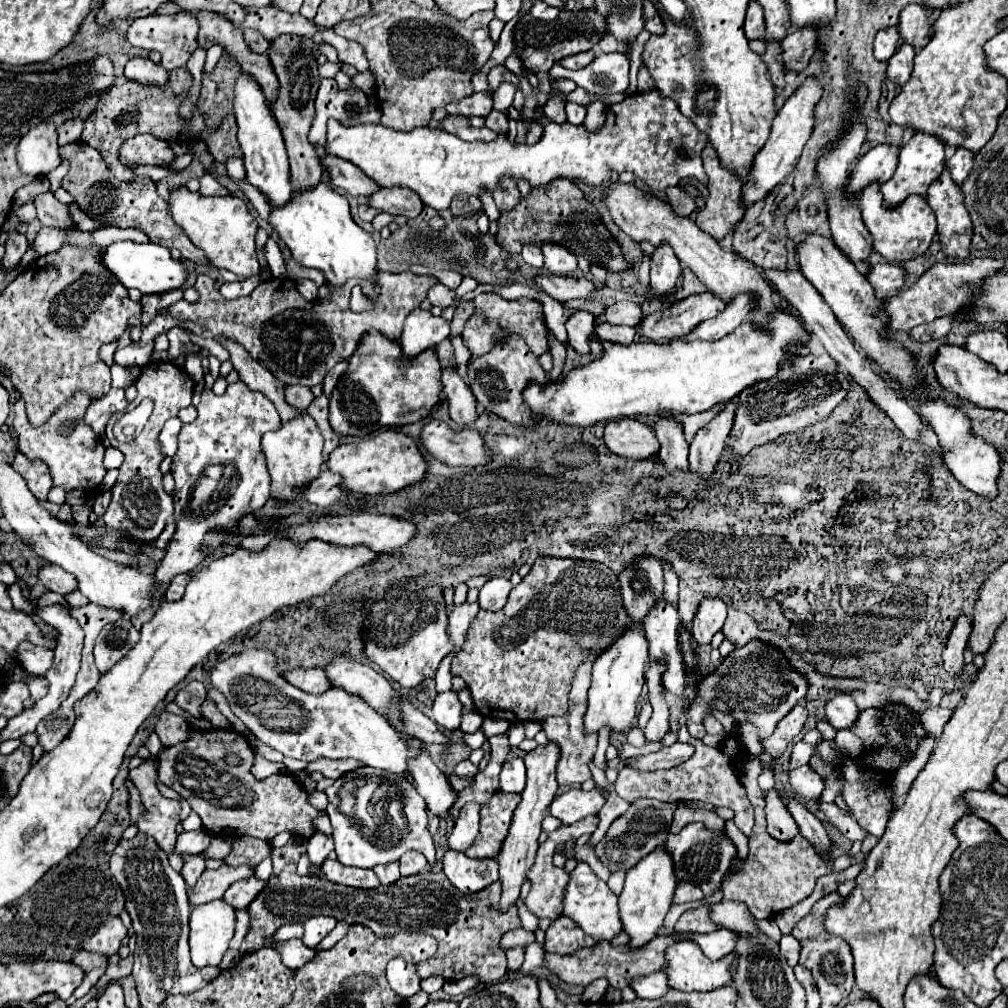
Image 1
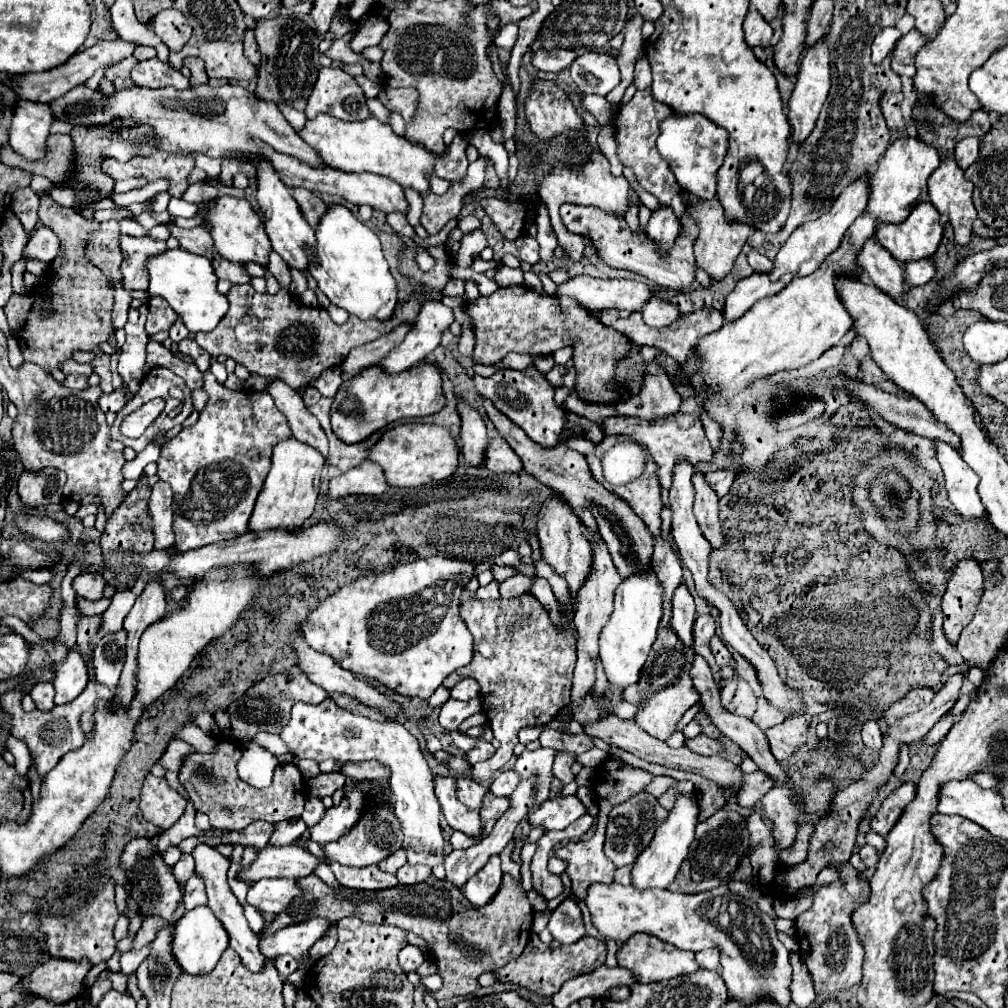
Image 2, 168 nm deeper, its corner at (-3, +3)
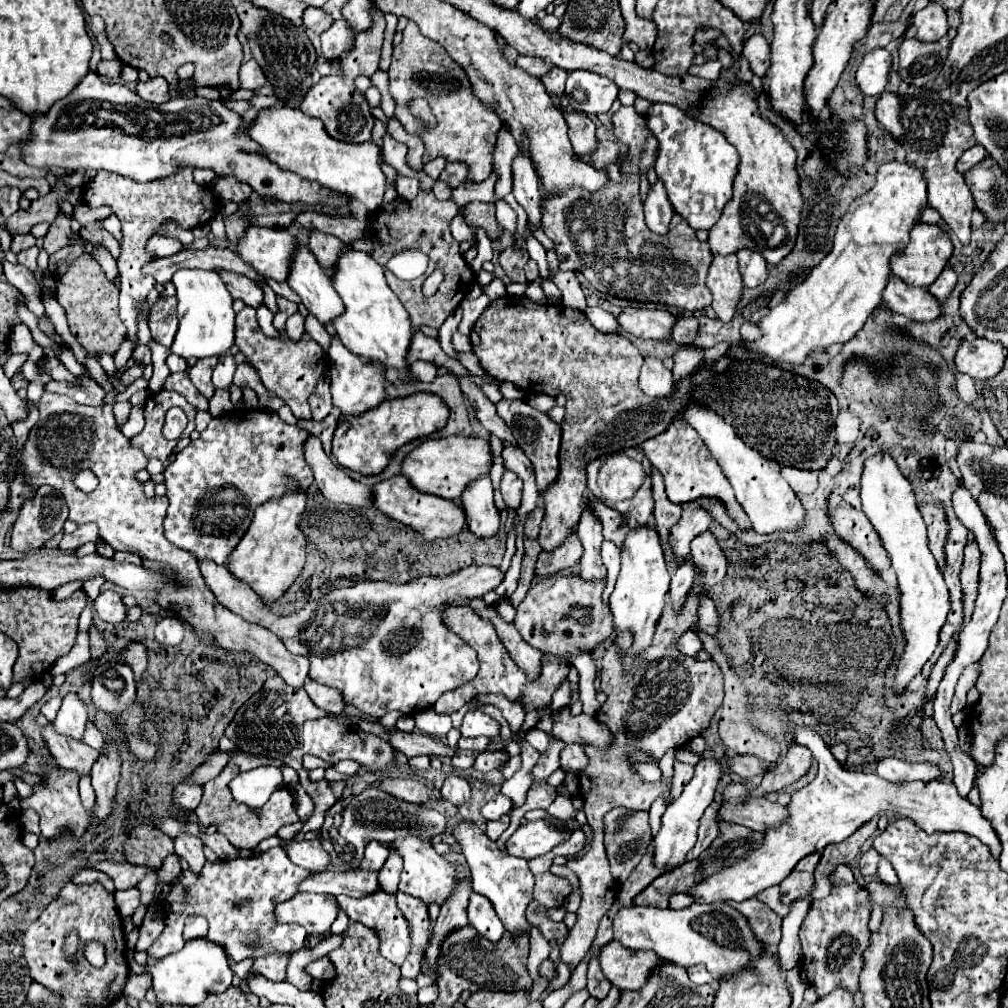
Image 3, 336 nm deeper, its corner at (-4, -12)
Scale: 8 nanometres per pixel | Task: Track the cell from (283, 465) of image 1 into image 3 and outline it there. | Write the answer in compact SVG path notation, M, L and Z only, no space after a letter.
M287 493L283 499L267 501L257 507L253 523L229 555L227 569L233 577L247 581L265 605L281 599L293 581L301 575L305 565L305 535L299 531L299 519L305 513L307 493Z

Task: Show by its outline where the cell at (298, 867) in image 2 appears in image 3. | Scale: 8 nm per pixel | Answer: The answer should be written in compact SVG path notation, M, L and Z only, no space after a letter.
M323 871L317 875L309 875L309 879L301 881L301 891L309 893L331 893L331 895L349 895L349 897L365 897L373 891L379 891L377 873L373 871Z

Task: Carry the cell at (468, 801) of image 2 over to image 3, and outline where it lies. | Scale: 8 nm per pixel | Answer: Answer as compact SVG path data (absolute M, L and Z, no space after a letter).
M447 775L443 781L443 787L441 787L441 795L447 801L451 801L453 805L461 805L461 803L467 803L471 799L471 787L463 777Z

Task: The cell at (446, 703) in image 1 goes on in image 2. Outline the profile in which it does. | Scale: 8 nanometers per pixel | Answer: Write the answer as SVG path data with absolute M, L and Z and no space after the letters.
M450 698L440 706L440 726L446 730L458 730L458 726L472 714L480 712L480 698L472 698L472 700L456 700Z

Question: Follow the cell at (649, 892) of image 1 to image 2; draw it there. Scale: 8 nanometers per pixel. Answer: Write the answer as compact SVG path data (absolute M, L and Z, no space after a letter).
M680 796L676 800L676 806L670 812L670 816L666 818L666 822L656 828L656 836L652 838L650 846L634 862L634 868L632 868L632 886L634 888L668 888L674 882L674 878L680 870L680 864L684 862L688 848L694 840L694 826L698 822L696 810L698 810L696 798Z

